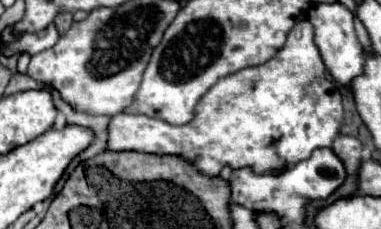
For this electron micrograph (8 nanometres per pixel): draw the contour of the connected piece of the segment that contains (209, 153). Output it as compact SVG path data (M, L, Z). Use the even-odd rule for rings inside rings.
M308 19L296 23L288 35L284 49L280 49L270 61L258 67L242 69L240 73L222 77L196 107L196 117L188 125L170 125L146 115L120 113L112 117L108 125L108 151L140 151L140 153L176 153L192 161L202 173L218 175L224 165L232 169L252 167L256 173L268 173L284 169L298 161L304 161L318 147L330 147L340 131L344 117L342 95L332 81L326 79L326 67L320 51L314 43L314 27Z

